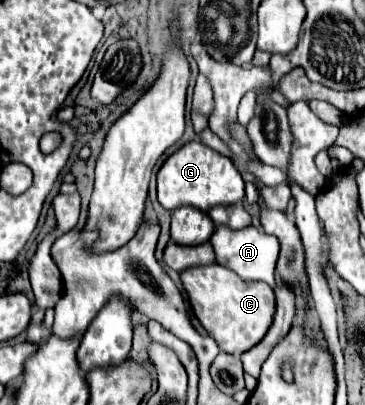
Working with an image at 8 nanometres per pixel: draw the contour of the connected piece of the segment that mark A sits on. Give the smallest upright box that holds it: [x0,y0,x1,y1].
[210,226,280,286]

